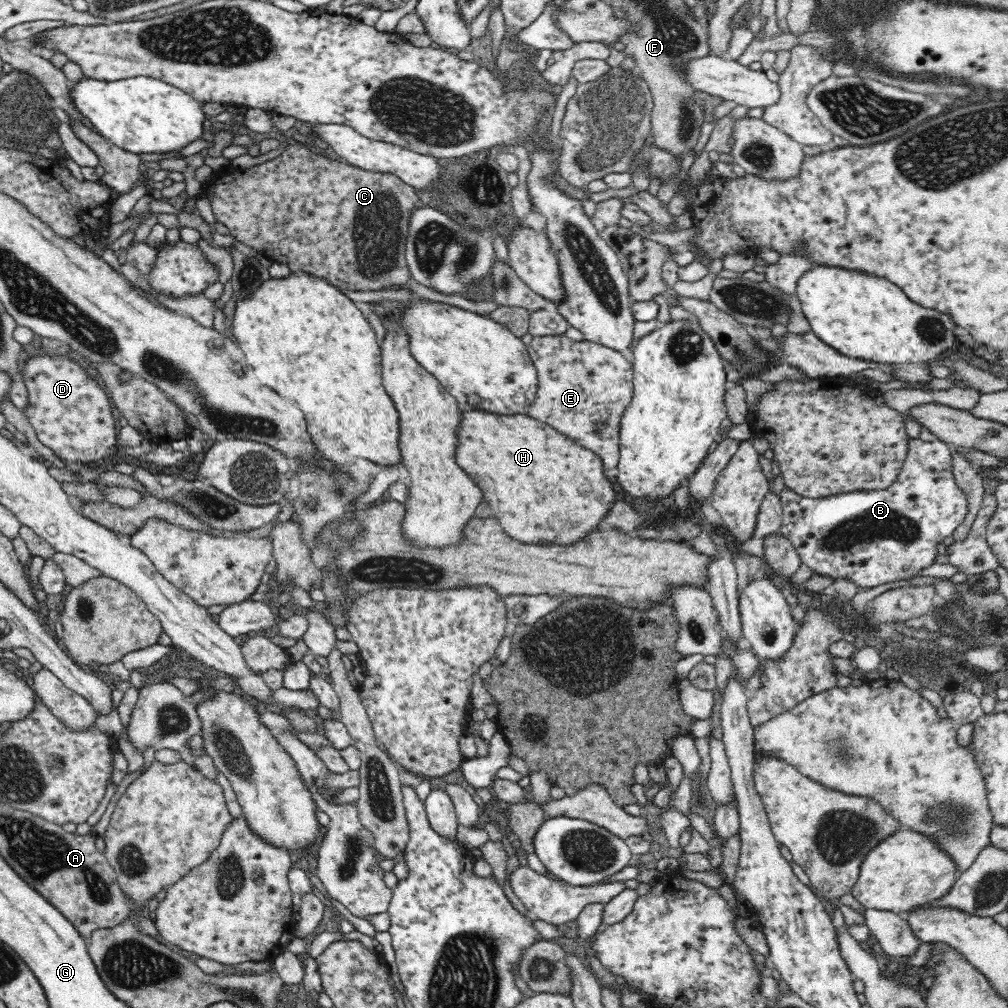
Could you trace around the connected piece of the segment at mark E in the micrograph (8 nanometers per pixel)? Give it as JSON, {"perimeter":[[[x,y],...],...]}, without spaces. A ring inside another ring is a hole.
{"perimeter":[[[564,334],[536,336],[527,345],[527,351],[538,373],[536,398],[526,414],[570,438],[575,444],[598,454],[605,470],[618,467],[620,458],[620,424],[622,413],[633,397],[633,365],[607,346],[586,339],[572,341]]]}

